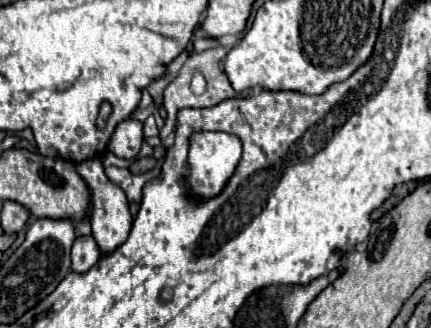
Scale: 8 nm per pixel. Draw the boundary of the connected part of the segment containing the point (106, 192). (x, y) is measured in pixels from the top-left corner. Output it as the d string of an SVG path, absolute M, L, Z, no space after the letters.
M97 158L85 160L83 164L79 164L77 172L85 178L85 182L93 190L93 212L91 212L93 236L95 236L95 240L99 240L99 248L103 254L113 252L119 244L123 244L123 240L127 240L129 230L131 230L131 222L133 222L125 192L119 186L115 186L113 182L109 182L109 178L103 172L103 164Z

